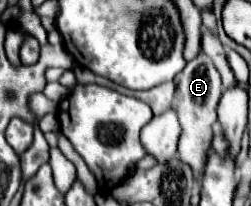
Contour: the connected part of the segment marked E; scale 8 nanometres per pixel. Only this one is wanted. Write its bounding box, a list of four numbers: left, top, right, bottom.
[175,53,221,181]

